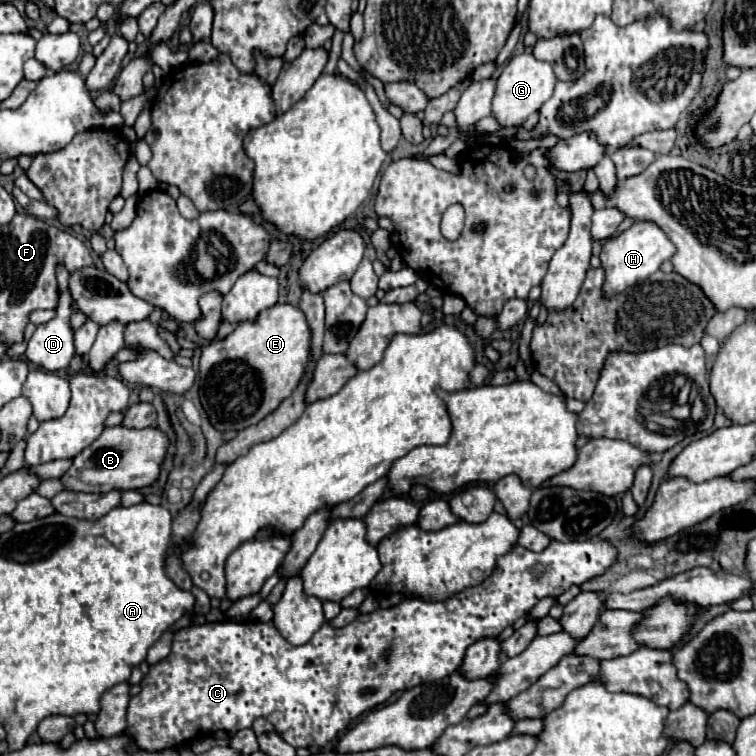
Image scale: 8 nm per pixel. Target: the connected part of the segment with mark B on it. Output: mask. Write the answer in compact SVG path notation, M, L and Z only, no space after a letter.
M112 426L104 428L104 432L74 458L68 474L62 476L64 488L72 488L76 492L110 492L112 488L120 490L140 490L154 484L160 476L162 462L168 452L168 436L156 426L148 428L126 428Z

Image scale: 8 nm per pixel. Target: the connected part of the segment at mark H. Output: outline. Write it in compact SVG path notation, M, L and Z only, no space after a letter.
M636 220L628 230L606 240L602 246L600 260L602 260L602 268L606 270L604 294L614 296L616 292L622 292L624 288L636 282L644 282L650 274L654 274L662 266L662 262L670 260L674 254L676 254L676 246L654 222Z

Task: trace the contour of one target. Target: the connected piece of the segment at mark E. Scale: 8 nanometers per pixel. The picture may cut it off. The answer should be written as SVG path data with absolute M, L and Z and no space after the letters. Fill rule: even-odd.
M274 304L254 320L240 326L226 338L202 348L200 358L200 400L212 426L234 434L258 424L280 406L300 384L310 364L310 326L304 312L292 304Z

